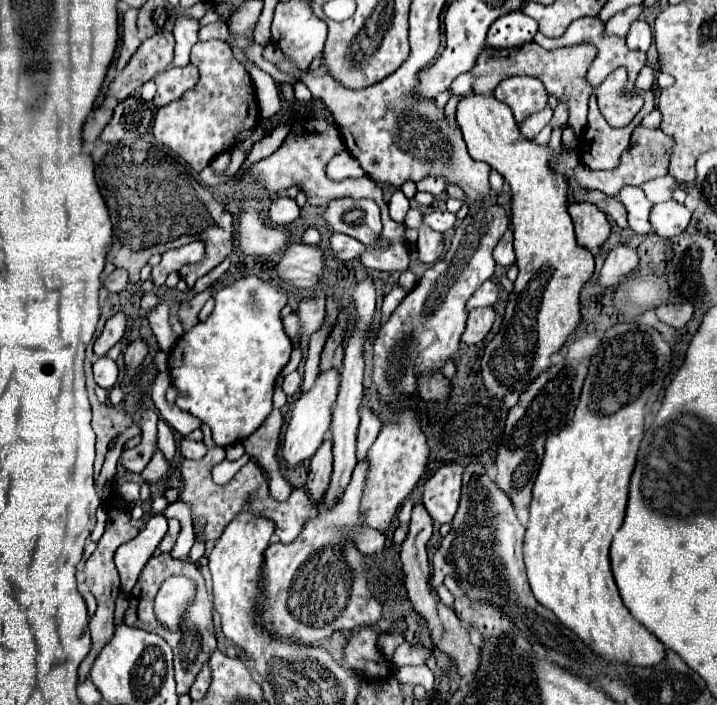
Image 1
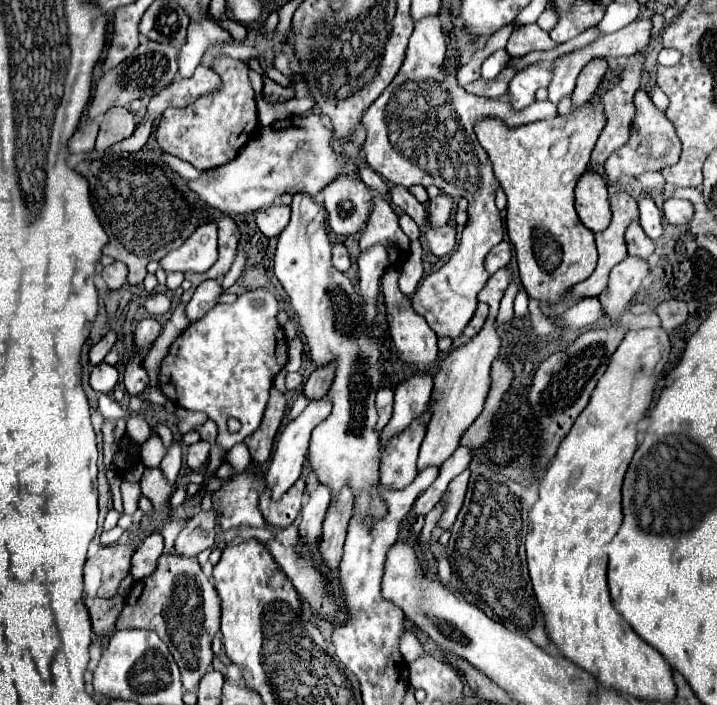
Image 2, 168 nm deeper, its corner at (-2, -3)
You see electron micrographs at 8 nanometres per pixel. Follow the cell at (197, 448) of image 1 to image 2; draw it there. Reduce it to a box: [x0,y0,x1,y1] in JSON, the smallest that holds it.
[187,441,211,471]

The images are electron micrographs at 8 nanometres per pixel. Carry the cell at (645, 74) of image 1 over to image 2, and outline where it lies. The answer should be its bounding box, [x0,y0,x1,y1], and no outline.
[605,89,681,183]

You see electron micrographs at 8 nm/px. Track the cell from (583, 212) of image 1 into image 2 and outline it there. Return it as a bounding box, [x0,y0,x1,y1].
[575,169,611,233]

